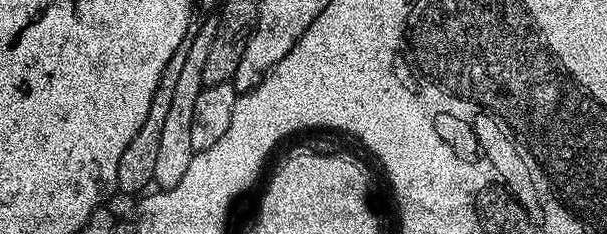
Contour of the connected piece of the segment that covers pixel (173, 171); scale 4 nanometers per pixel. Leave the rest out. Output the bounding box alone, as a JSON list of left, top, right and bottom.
[153,16,217,190]

